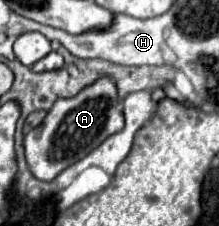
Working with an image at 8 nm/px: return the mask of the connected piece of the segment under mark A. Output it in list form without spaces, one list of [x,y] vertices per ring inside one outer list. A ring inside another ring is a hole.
[[[106,75],[98,77],[78,95],[68,99],[56,99],[42,125],[32,129],[24,137],[28,167],[38,179],[52,181],[58,173],[62,173],[62,169],[66,169],[66,165],[80,161],[82,157],[86,157],[86,153],[90,153],[90,149],[94,149],[94,145],[100,145],[106,137],[122,131],[122,125],[124,113],[120,109],[116,81]]]

